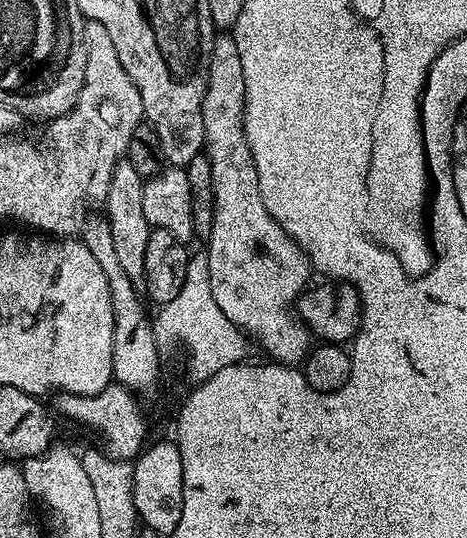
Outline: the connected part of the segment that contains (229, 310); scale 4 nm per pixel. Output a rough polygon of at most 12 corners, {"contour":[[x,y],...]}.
{"contour":[[213,40],[203,99],[211,296],[275,363],[304,364],[311,264],[267,213],[243,61]]}

